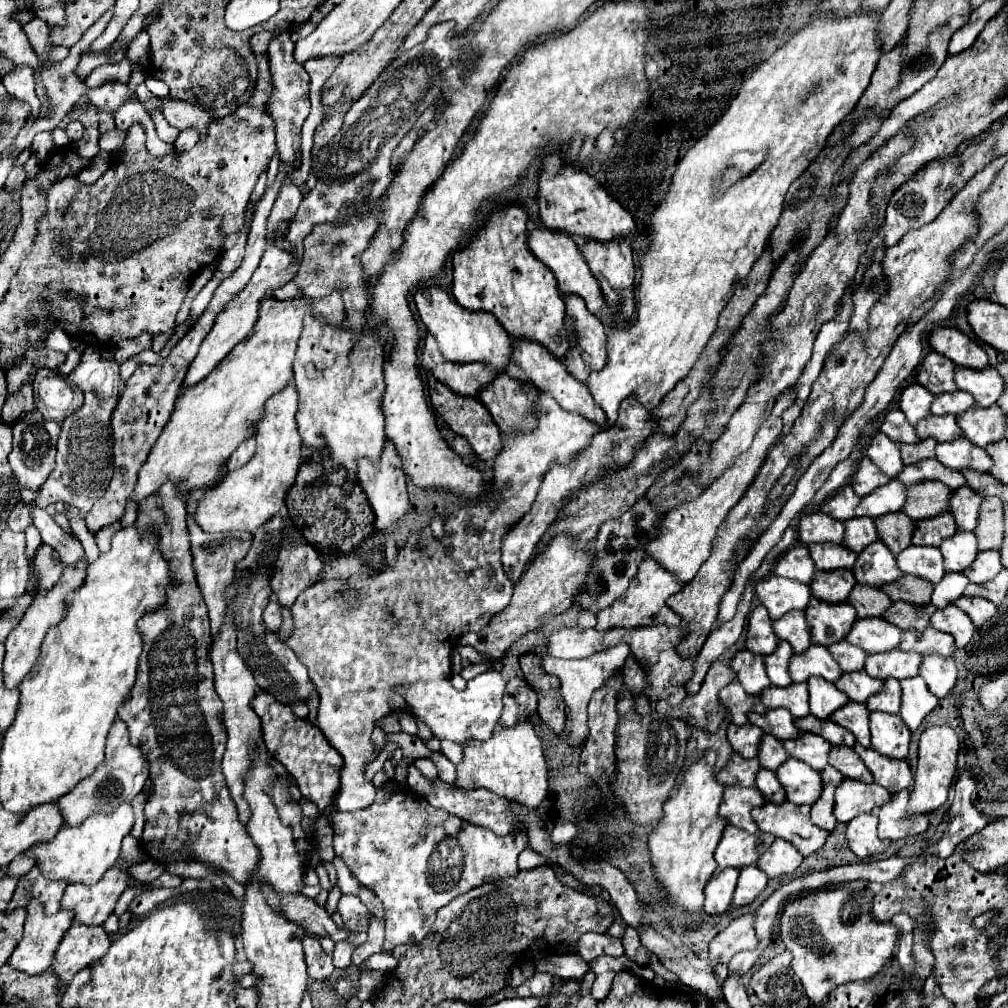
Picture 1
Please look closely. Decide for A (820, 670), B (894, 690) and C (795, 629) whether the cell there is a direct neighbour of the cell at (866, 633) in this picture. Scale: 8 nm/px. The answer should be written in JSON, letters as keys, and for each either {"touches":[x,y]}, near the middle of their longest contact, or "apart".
{"A":"apart","B":"apart","C":"apart"}

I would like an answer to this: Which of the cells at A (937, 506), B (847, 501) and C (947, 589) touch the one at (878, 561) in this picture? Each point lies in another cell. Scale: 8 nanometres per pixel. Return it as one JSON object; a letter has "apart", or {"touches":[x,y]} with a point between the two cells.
{"A":"apart","B":"apart","C":"apart"}

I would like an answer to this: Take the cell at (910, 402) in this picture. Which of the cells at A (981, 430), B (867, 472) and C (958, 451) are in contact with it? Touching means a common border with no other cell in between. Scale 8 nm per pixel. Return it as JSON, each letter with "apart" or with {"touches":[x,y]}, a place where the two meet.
{"A":"apart","B":"apart","C":"apart"}

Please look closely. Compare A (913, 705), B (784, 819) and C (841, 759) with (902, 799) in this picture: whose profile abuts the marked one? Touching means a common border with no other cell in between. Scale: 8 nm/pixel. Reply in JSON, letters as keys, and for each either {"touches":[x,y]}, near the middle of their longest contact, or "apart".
{"A":"apart","B":"apart","C":"apart"}

